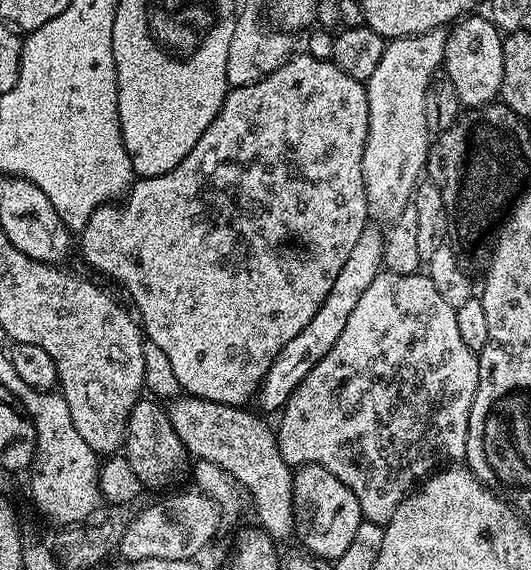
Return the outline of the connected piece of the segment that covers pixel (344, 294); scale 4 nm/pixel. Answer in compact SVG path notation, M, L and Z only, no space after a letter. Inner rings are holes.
M366 226L354 244L354 250L350 250L345 265L338 272L330 288L330 294L318 308L318 313L314 314L314 318L294 338L286 342L286 346L279 351L277 358L271 363L270 370L265 374L263 382L257 389L256 402L259 402L266 411L281 411L306 374L333 348L342 334L343 327L346 326L351 311L362 298L363 291L374 282L374 278L382 270L383 260L384 235L381 231L376 232L372 226Z

